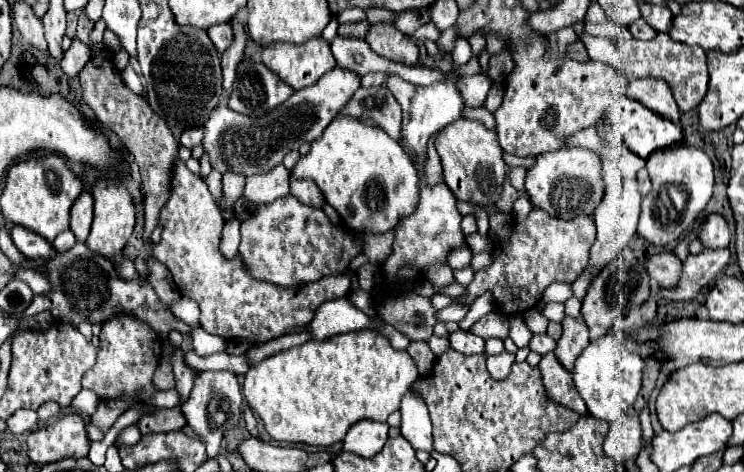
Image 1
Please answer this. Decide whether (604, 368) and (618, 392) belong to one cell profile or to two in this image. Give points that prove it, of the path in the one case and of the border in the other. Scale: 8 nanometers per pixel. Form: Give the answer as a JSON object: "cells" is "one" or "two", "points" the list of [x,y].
{"cells":"one","points":[[611,385]]}

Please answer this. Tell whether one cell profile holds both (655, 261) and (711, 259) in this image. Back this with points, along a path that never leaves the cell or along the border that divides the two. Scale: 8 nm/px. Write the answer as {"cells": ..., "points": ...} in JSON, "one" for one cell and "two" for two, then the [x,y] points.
{"cells":"two","points":[[658,288],[673,290],[678,287],[683,272],[683,261]]}

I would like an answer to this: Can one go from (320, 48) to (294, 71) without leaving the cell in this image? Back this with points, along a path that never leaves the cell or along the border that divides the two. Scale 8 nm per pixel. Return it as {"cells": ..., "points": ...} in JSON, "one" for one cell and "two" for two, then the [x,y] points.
{"cells":"one","points":[[307,56]]}

